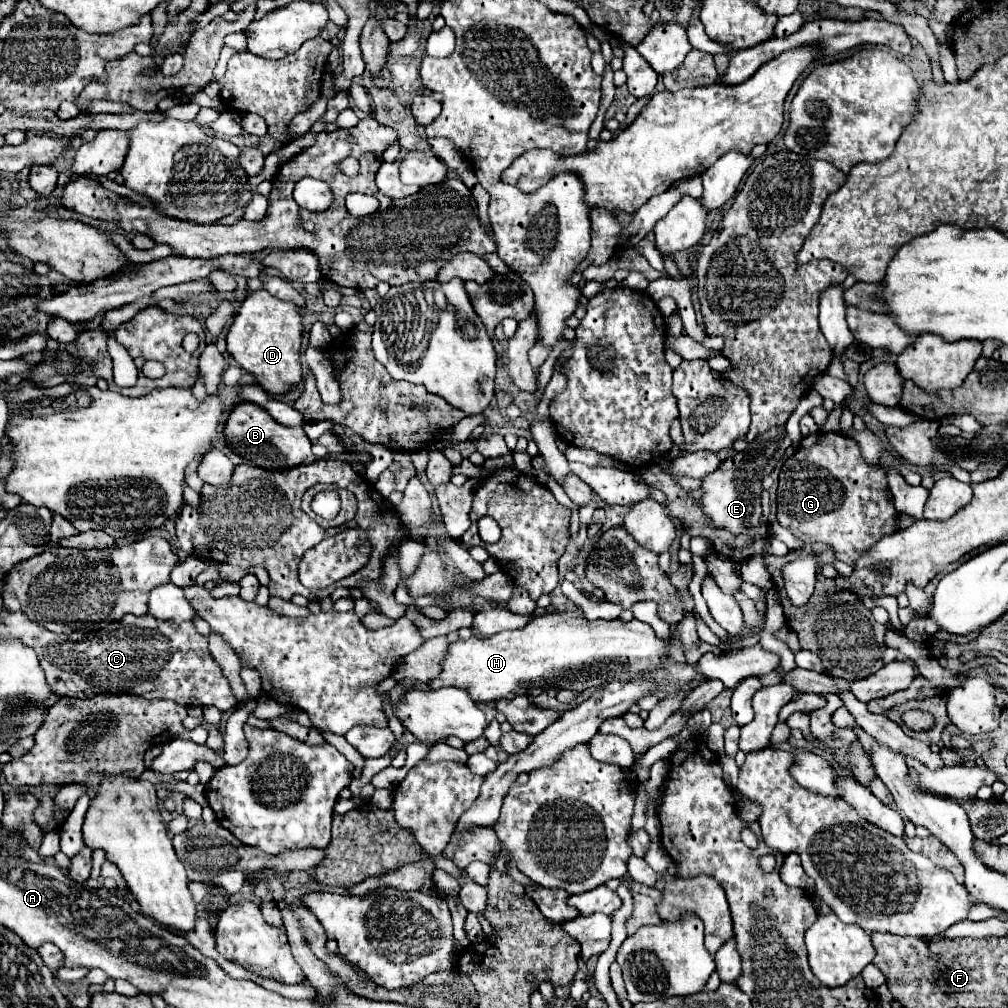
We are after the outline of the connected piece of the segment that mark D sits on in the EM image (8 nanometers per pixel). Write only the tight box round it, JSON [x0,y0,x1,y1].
[227,289,303,393]

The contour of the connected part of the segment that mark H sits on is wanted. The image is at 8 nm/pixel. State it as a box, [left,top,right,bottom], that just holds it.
[429,613,671,703]

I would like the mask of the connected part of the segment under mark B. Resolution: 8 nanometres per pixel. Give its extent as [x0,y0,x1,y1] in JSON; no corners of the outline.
[225,401,317,471]

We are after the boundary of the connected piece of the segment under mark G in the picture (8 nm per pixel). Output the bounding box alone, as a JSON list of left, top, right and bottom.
[777,431,899,565]

